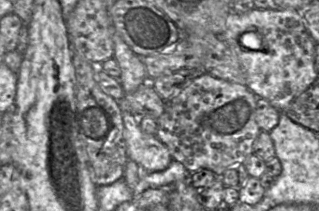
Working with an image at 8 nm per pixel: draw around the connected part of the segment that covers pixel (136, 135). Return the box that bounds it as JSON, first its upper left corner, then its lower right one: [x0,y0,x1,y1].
[122,111,173,171]

